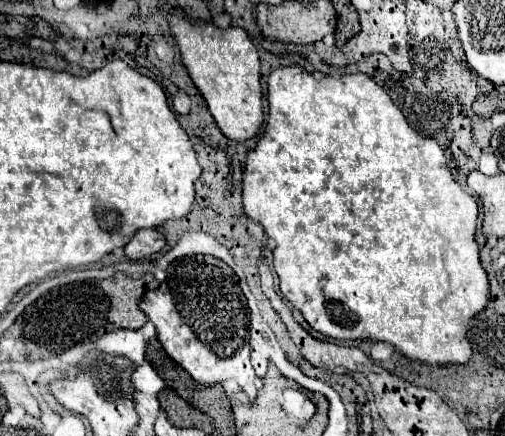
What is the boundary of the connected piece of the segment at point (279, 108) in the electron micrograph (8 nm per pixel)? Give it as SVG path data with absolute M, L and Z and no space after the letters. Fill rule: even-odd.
M299 67L275 69L269 77L269 123L263 129L263 135L253 151L247 155L247 165L243 173L243 207L245 215L261 223L267 235L275 241L273 249L273 267L279 277L279 287L287 301L301 311L303 319L317 333L331 339L371 339L393 345L409 361L421 361L427 365L467 365L473 347L467 339L469 321L481 313L489 303L489 277L479 261L479 245L475 241L477 229L477 201L465 193L459 183L453 179L447 169L445 155L435 139L421 137L413 131L391 101L391 97L379 87L373 79L363 73L347 75L341 79L315 79L311 73Z

